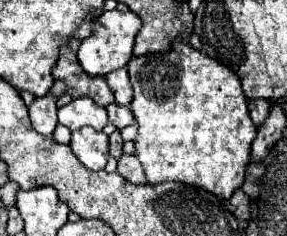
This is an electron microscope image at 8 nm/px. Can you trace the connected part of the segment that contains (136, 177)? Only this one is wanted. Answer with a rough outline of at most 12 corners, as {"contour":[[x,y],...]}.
{"contour":[[136,156],[118,160],[118,174],[132,184],[146,184]]}

